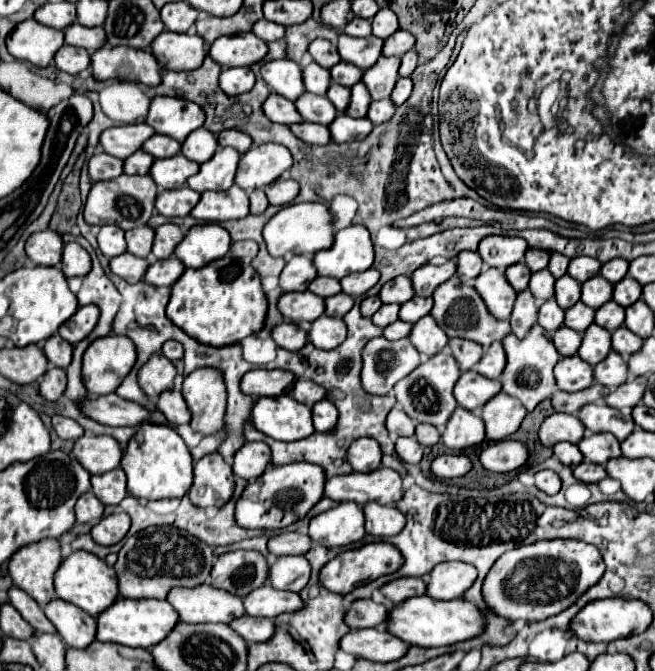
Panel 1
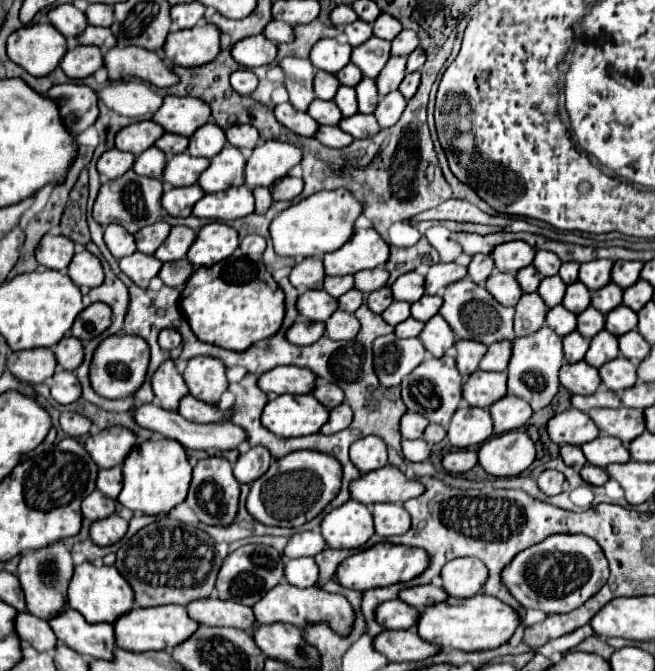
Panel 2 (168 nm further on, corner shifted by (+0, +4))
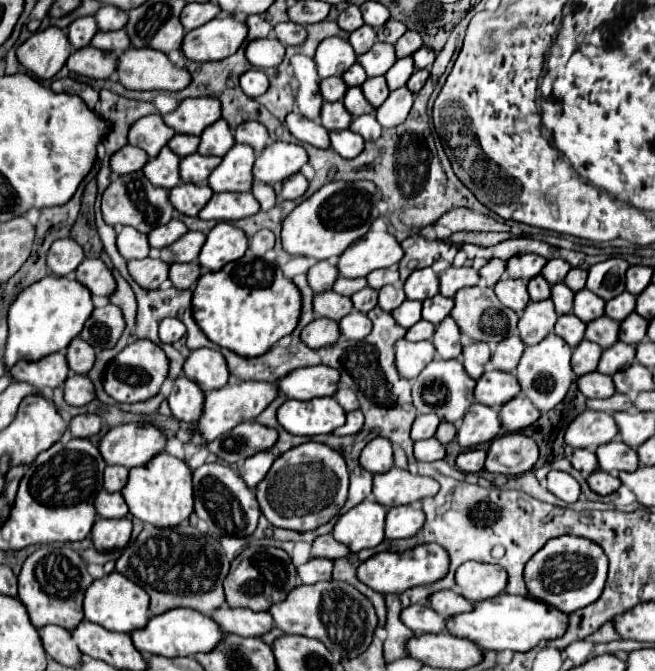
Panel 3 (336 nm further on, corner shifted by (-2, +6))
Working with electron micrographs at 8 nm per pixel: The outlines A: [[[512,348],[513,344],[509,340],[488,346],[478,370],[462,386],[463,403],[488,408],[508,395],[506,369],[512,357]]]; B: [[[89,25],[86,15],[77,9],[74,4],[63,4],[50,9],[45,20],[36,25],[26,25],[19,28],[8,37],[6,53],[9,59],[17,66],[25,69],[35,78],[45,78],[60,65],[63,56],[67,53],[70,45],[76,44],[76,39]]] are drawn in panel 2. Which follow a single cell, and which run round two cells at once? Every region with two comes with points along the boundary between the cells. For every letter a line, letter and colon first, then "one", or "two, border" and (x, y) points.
A: two, border (478, 370), (492, 371), (505, 372)
B: two, border (44, 20), (47, 20), (65, 38), (69, 45)

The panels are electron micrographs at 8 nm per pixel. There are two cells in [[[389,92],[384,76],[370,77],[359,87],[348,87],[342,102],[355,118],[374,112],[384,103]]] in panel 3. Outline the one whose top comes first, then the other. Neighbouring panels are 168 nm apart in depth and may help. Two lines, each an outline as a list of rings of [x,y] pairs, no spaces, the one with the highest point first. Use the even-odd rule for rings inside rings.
[[[384,76],[367,78],[360,87],[365,99],[373,106],[374,110],[384,103],[390,92]]]
[[[360,86],[348,87],[342,102],[353,118],[374,112],[373,106],[365,99]]]

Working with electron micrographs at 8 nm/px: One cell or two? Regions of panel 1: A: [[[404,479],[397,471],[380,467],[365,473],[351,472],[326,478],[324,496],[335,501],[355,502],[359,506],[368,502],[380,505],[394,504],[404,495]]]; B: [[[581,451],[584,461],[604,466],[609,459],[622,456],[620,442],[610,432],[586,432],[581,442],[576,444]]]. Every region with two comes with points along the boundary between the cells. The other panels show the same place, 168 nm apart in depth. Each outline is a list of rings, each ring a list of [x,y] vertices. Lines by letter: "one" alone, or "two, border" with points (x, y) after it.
A: one
B: one

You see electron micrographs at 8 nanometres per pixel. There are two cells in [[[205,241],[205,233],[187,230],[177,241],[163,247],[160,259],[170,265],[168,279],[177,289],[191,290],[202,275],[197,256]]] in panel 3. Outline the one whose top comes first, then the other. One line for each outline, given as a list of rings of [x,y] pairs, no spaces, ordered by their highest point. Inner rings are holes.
[[[187,230],[187,233],[179,237],[177,241],[163,247],[160,259],[172,265],[172,263],[189,263],[197,260],[197,256],[206,241],[206,234],[201,231]]]
[[[198,260],[189,263],[172,263],[169,266],[168,279],[177,289],[191,290],[202,275],[202,268],[198,265]]]

